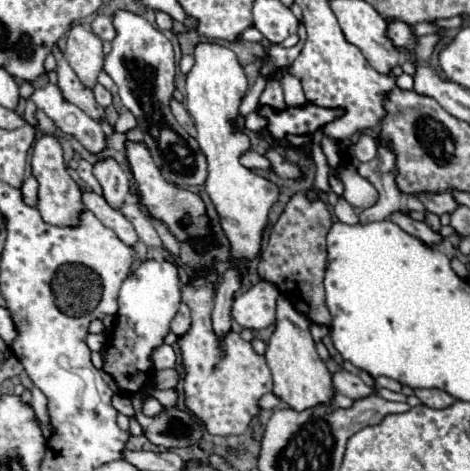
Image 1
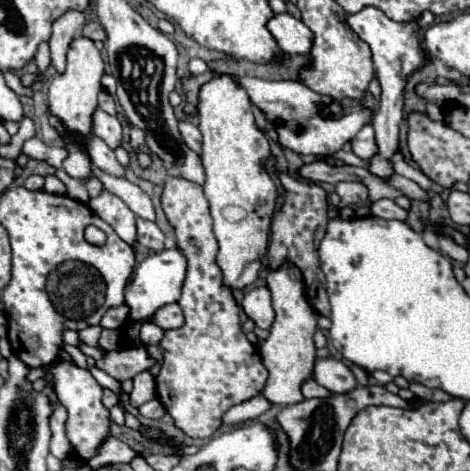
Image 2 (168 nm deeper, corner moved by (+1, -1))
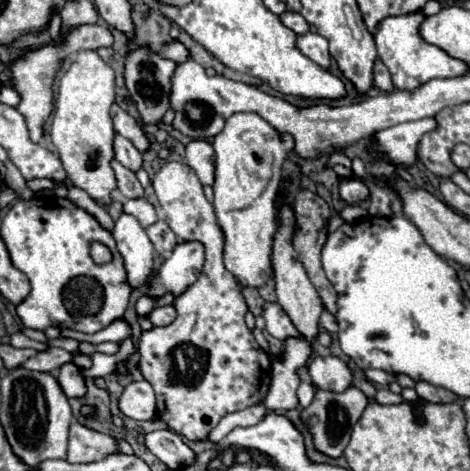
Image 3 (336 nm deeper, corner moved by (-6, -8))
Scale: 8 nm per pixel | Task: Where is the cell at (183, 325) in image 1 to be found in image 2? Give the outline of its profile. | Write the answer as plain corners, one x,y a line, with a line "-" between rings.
177,303
171,305
163,305
161,309
157,309
157,313
151,317
153,323
157,323
161,329
177,329
183,325
183,313
181,307

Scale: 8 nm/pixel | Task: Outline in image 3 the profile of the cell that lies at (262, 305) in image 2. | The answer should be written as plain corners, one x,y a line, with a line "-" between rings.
266,302
262,306
262,318
266,320
266,330
270,336
278,340
286,340
290,336
298,336
298,330
294,328
288,314
282,310
278,302

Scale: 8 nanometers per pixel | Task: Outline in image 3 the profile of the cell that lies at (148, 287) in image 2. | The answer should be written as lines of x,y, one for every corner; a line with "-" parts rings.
180,242
172,254
164,260
164,264
156,270
150,286
148,286
148,292
146,296
150,298
162,298
166,292
172,292
174,298
178,298
180,294
184,294
200,276
202,272
202,266
204,266
204,248
200,242

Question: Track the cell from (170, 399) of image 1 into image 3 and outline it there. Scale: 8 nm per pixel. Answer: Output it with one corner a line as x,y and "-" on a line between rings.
132,382
124,388
124,394
120,398
120,410
124,416
134,420
150,420
156,414
156,394
152,386
142,382

